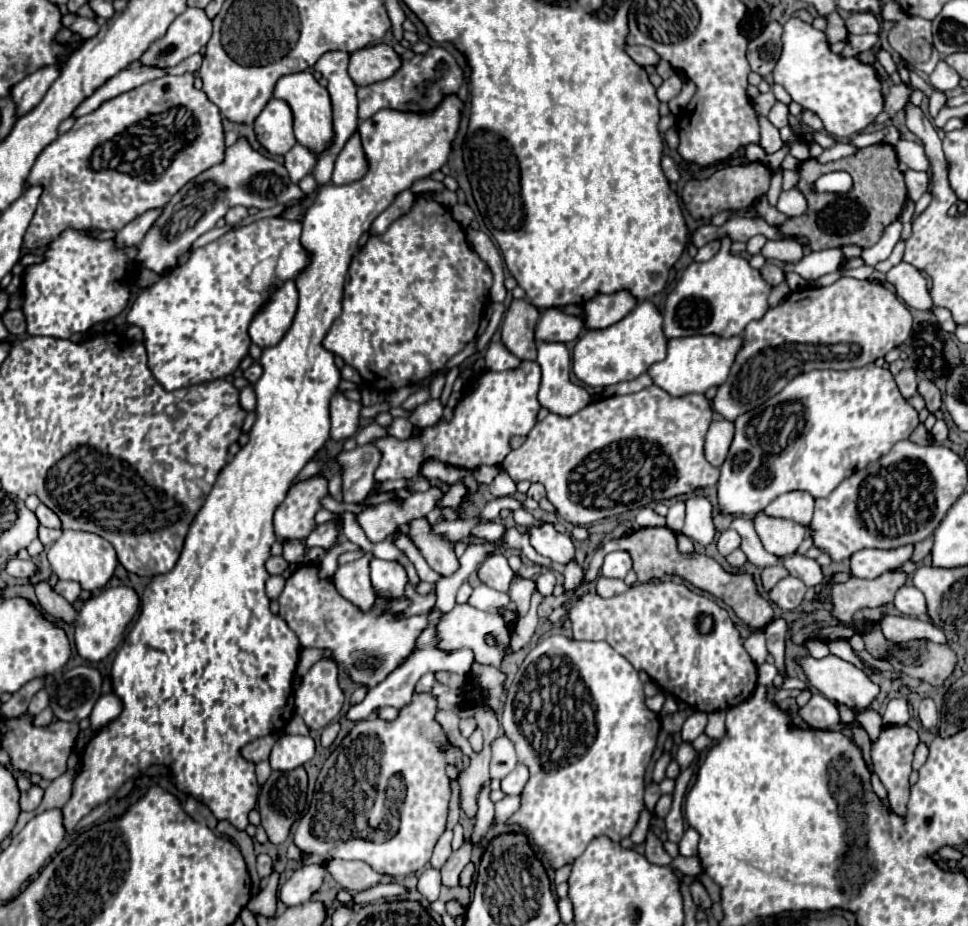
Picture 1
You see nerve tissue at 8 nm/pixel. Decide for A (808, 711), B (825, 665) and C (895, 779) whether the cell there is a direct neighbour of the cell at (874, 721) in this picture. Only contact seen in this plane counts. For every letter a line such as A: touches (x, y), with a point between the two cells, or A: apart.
A: touches (838, 712)
B: touches (851, 707)
C: touches (878, 735)

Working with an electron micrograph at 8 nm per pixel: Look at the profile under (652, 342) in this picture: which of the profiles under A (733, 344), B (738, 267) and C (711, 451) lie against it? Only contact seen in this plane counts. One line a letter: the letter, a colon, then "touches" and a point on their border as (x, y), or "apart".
A: touches (659, 360)
B: touches (662, 325)
C: apart

